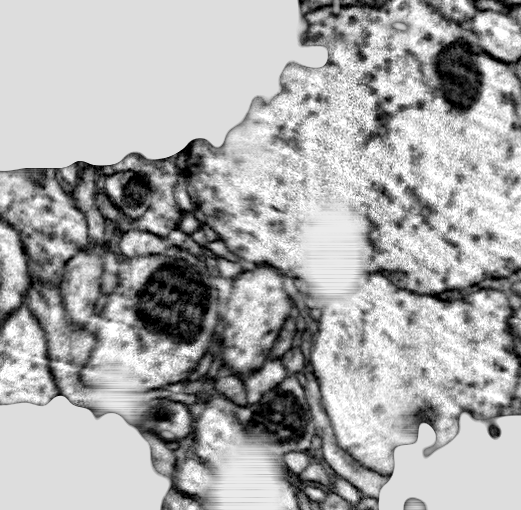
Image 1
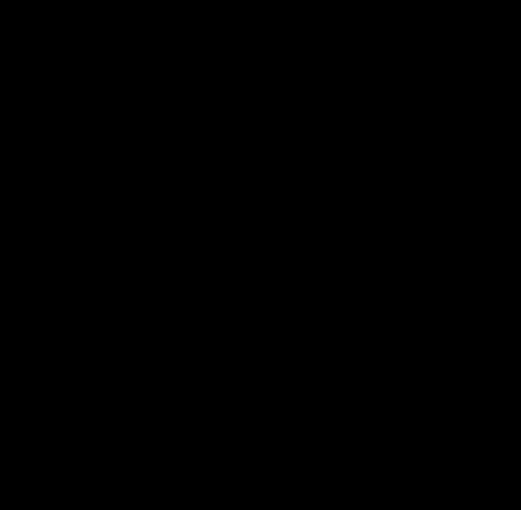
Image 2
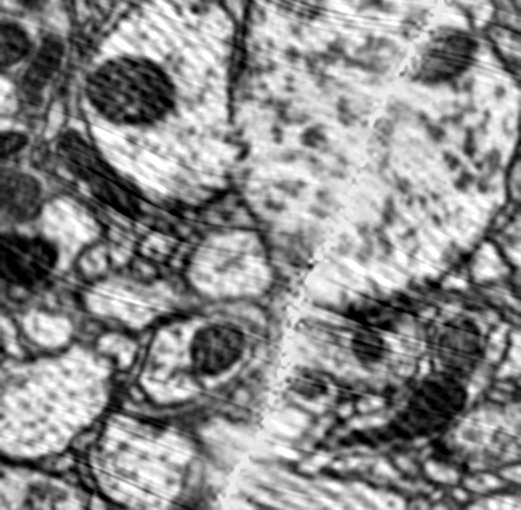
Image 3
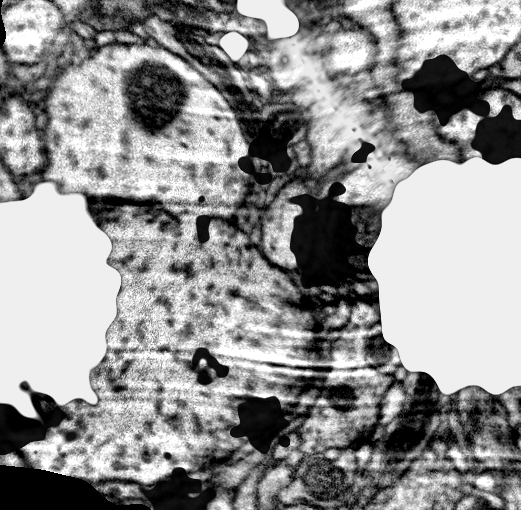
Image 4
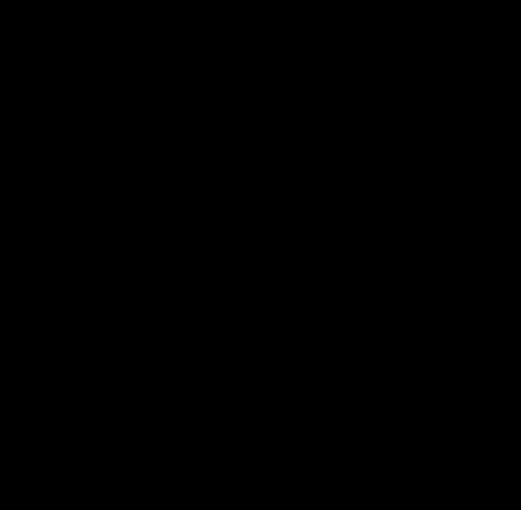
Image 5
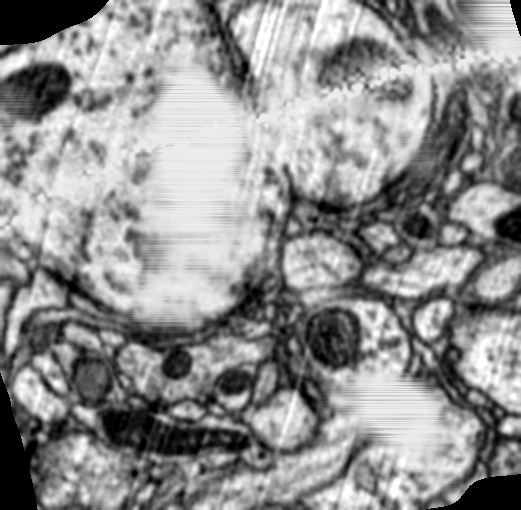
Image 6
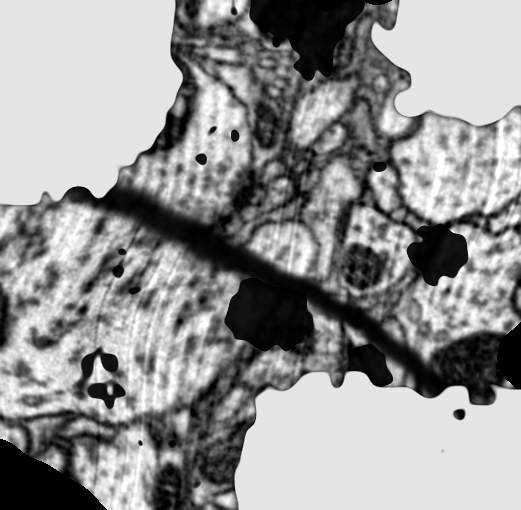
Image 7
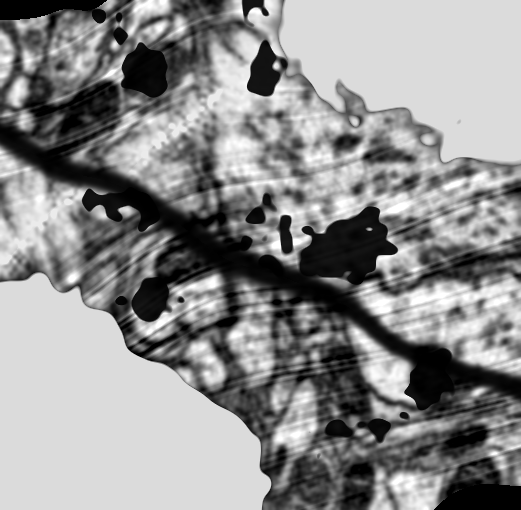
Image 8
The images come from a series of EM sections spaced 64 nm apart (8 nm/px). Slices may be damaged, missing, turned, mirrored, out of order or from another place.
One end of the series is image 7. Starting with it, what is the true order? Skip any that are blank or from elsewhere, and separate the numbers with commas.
7, 8, 3, 6, 4, 1

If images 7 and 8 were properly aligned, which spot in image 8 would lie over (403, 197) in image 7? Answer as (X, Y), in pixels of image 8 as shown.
(188, 361)

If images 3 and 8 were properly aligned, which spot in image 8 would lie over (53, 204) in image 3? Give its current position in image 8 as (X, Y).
(309, 447)

